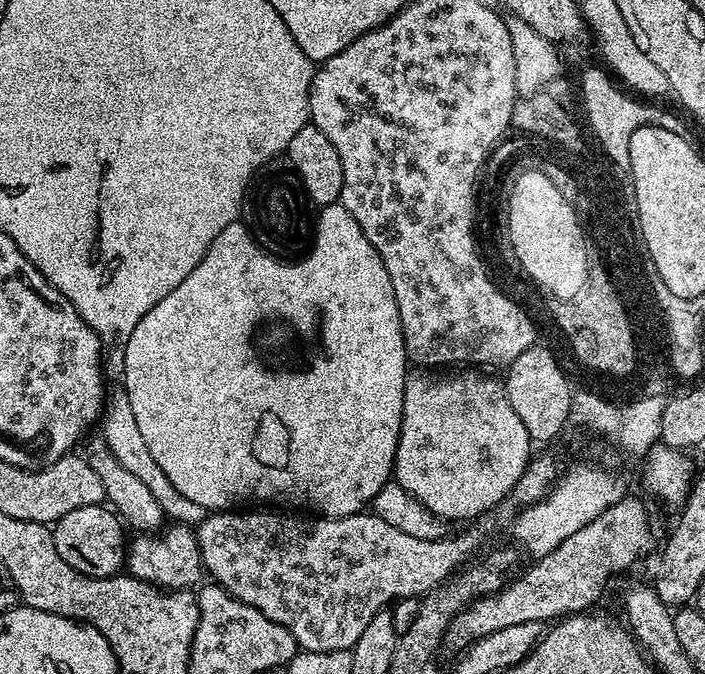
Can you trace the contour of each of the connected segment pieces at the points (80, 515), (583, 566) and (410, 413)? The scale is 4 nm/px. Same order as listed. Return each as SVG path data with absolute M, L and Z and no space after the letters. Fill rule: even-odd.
M104 504L94 506L78 506L78 510L70 510L62 519L57 520L52 528L54 546L58 546L58 554L87 576L115 576L126 564L125 525L119 515L111 507Z
M625 495L618 502L614 502L614 506L602 510L602 514L598 514L598 518L594 518L594 522L586 522L586 526L582 526L582 530L570 534L570 538L566 538L566 542L562 542L562 546L558 546L550 554L533 559L532 565L529 568L527 565L519 578L506 584L496 595L481 596L465 606L449 622L448 630L444 633L444 644L447 647L456 648L455 650L463 650L473 644L475 640L488 636L494 630L506 630L506 626L522 626L522 622L543 625L544 620L552 622L557 618L587 613L591 609L588 608L591 604L599 602L600 595L603 594L604 587L608 584L608 579L615 572L630 567L635 560L642 559L651 548L652 516L648 513L647 506L638 497Z
M412 370L409 371L404 382L404 401L402 402L402 422L400 423L400 437L398 438L398 446L396 447L396 466L394 469L395 483L402 486L402 490L406 490L414 498L418 498L418 502L422 502L422 506L426 506L426 510L430 510L436 516L440 517L445 522L451 522L451 520L468 520L464 522L472 522L479 512L488 512L495 506L499 500L507 501L512 495L512 487L518 482L518 478L522 478L522 474L527 470L530 461L533 459L534 441L530 438L530 434L526 434L526 426L522 426L522 418L518 418L518 414L514 414L514 406L510 406L510 398L508 397L508 389L503 383L500 384L492 376L483 376L483 371L480 370Z

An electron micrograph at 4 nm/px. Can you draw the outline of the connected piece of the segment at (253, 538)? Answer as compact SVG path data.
M216 510L195 525L204 571L231 596L246 602L246 606L254 606L254 610L266 614L278 626L286 626L306 652L349 651L358 642L362 630L370 626L374 614L407 596L423 597L457 571L488 536L486 529L468 526L457 536L445 534L438 540L414 538L390 526L390 522L382 522L382 518L368 510L331 518L240 511L244 510Z

